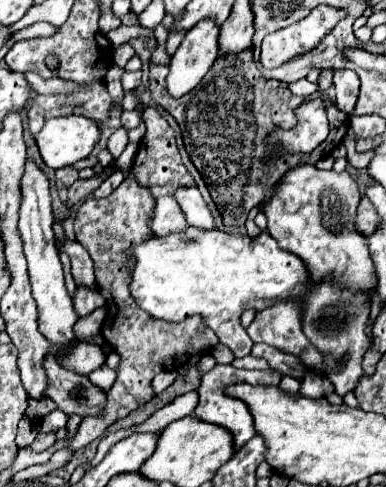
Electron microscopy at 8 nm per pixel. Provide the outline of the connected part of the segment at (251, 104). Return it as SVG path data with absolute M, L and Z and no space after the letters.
M252 48L238 52L236 56L218 56L202 82L190 94L184 94L180 98L168 96L168 90L164 88L166 76L168 66L150 64L150 94L182 126L186 150L194 166L200 170L226 226L244 226L248 212L266 198L266 188L272 188L272 184L276 184L276 180L280 180L280 176L296 164L316 164L318 160L328 156L342 144L348 132L350 116L338 110L332 100L324 98L326 114L330 120L328 138L310 153L284 156L276 154L272 164L268 166L262 158L266 154L266 134L274 126L296 126L296 108L308 98L294 96L288 84L280 80L266 80L254 64Z

